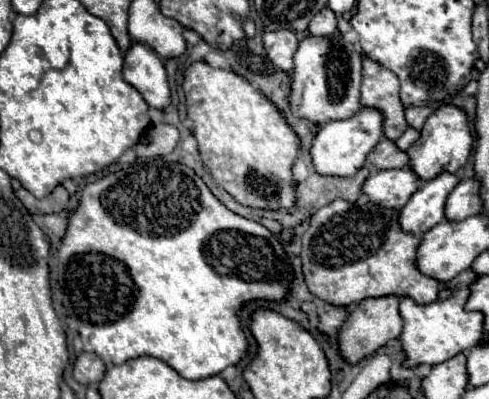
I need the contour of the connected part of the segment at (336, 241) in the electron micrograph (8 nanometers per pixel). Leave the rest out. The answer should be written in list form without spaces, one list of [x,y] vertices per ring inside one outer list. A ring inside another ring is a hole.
[[[365,198],[359,204],[349,204],[343,200],[335,200],[323,208],[319,208],[311,220],[309,228],[303,234],[303,248],[301,248],[301,268],[305,276],[305,284],[309,292],[333,306],[353,306],[365,298],[379,298],[379,296],[399,296],[399,298],[413,298],[417,304],[425,306],[437,298],[439,284],[433,278],[427,278],[415,270],[415,248],[419,246],[419,236],[407,236],[401,232],[397,222],[399,212],[389,208],[379,208],[369,204]]]

